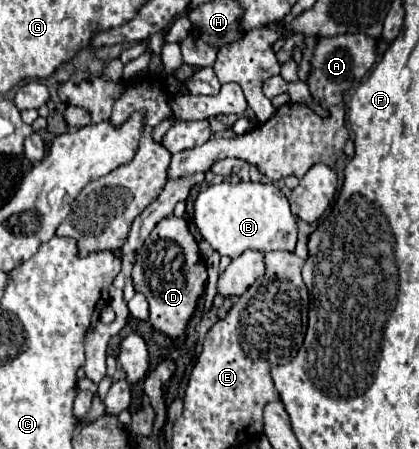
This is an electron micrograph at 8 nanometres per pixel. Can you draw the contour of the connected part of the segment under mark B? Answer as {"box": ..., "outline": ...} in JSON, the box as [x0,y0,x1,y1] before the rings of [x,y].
{"box":[194,183,296,257],"outline":[[[218,183],[218,185],[210,185],[208,189],[200,191],[196,203],[194,203],[194,223],[200,231],[200,235],[212,245],[214,251],[218,251],[220,255],[226,257],[238,257],[240,253],[244,253],[246,249],[258,249],[258,251],[294,251],[296,247],[296,217],[290,213],[290,205],[286,195],[270,185],[262,185],[262,183]]]}

